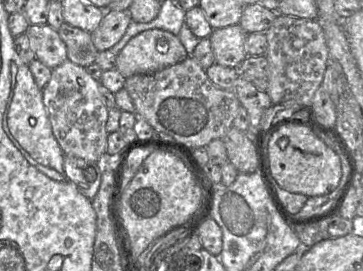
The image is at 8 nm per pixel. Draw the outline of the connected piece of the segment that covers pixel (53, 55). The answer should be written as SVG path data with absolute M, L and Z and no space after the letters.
M48 24L29 25L25 34L32 44L35 59L50 69L68 60L65 43L61 40L57 30Z

